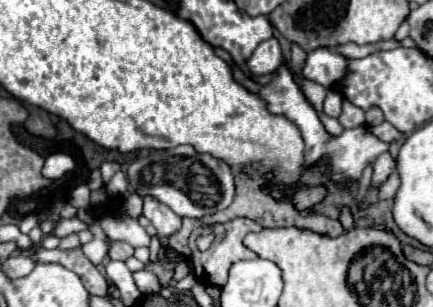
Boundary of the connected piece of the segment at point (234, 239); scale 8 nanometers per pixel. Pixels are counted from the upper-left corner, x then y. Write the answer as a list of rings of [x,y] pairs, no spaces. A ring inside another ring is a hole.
[[[233,219],[233,221],[227,221],[223,225],[213,227],[213,229],[215,229],[217,237],[215,237],[215,241],[211,243],[211,247],[207,251],[199,251],[195,247],[195,237],[201,231],[193,231],[191,233],[191,237],[189,237],[189,249],[191,249],[191,255],[193,255],[191,257],[191,265],[193,265],[193,275],[197,277],[197,281],[207,283],[207,285],[215,285],[215,287],[223,287],[227,283],[227,271],[229,271],[229,267],[233,263],[237,263],[241,259],[255,259],[257,257],[251,249],[247,249],[243,245],[243,237],[247,233],[251,233],[251,231],[261,231],[261,225],[255,223],[253,219]]]

